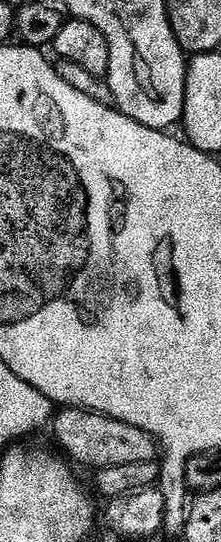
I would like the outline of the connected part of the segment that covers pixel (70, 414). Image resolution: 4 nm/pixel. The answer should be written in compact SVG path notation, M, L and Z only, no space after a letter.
M59 409L52 419L53 430L54 438L58 441L57 449L71 463L91 466L94 472L112 468L116 464L148 464L160 454L157 442L140 432L140 428L132 428L103 414L91 414L88 410Z

